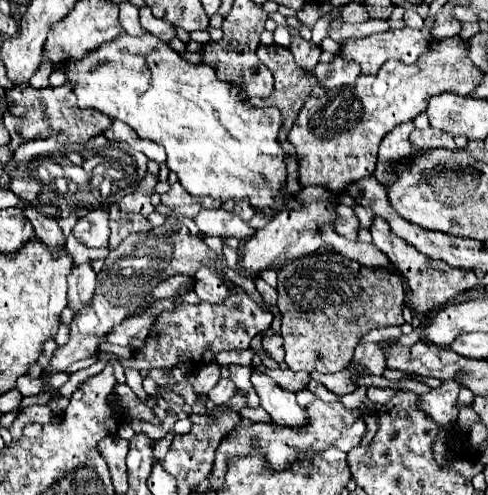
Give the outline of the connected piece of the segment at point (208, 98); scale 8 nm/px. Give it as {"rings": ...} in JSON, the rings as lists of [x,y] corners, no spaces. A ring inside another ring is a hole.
{"rings":[[[145,33],[145,35],[141,35],[141,37],[119,35],[117,39],[107,41],[107,43],[103,43],[99,49],[87,53],[85,59],[81,59],[81,61],[71,61],[71,63],[65,67],[65,71],[67,71],[67,81],[75,83],[75,89],[73,89],[73,91],[75,91],[75,95],[77,95],[77,107],[79,107],[79,109],[89,109],[89,107],[91,107],[91,109],[97,109],[97,111],[101,111],[103,115],[107,115],[107,117],[111,117],[111,119],[119,119],[119,121],[127,123],[141,139],[151,139],[151,141],[155,141],[155,143],[161,143],[161,145],[165,147],[165,151],[167,151],[167,167],[179,175],[179,183],[185,187],[185,191],[187,191],[189,195],[197,195],[197,197],[209,195],[209,197],[213,197],[213,199],[217,199],[217,201],[229,201],[229,199],[231,199],[231,201],[235,201],[235,203],[247,199],[249,205],[251,205],[255,211],[263,211],[265,207],[269,207],[269,209],[273,211],[273,215],[279,213],[279,211],[283,211],[283,209],[301,209],[301,207],[303,207],[301,203],[297,203],[295,195],[291,195],[291,193],[285,191],[285,183],[287,183],[285,157],[287,157],[287,153],[283,151],[281,143],[277,141],[277,133],[279,133],[279,129],[281,129],[281,111],[279,111],[277,107],[265,107],[265,109],[253,107],[247,97],[241,97],[241,89],[237,89],[237,85],[217,79],[215,71],[213,71],[209,65],[205,65],[205,63],[201,63],[201,65],[187,63],[179,53],[175,53],[175,51],[169,47],[169,43],[165,43],[165,41],[157,39],[157,37],[153,37],[151,33]],[[279,199],[283,201],[281,205],[277,205]]]}

